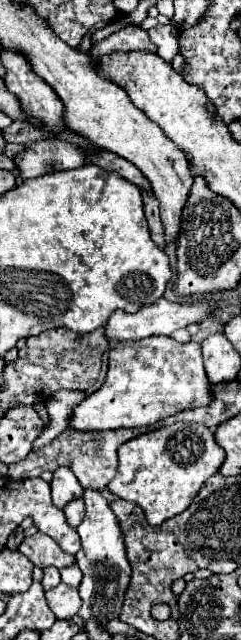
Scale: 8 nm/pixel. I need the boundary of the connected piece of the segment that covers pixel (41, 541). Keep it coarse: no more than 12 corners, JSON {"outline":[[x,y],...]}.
{"outline":[[25,537],[19,551],[41,569],[75,563],[51,537]]}

